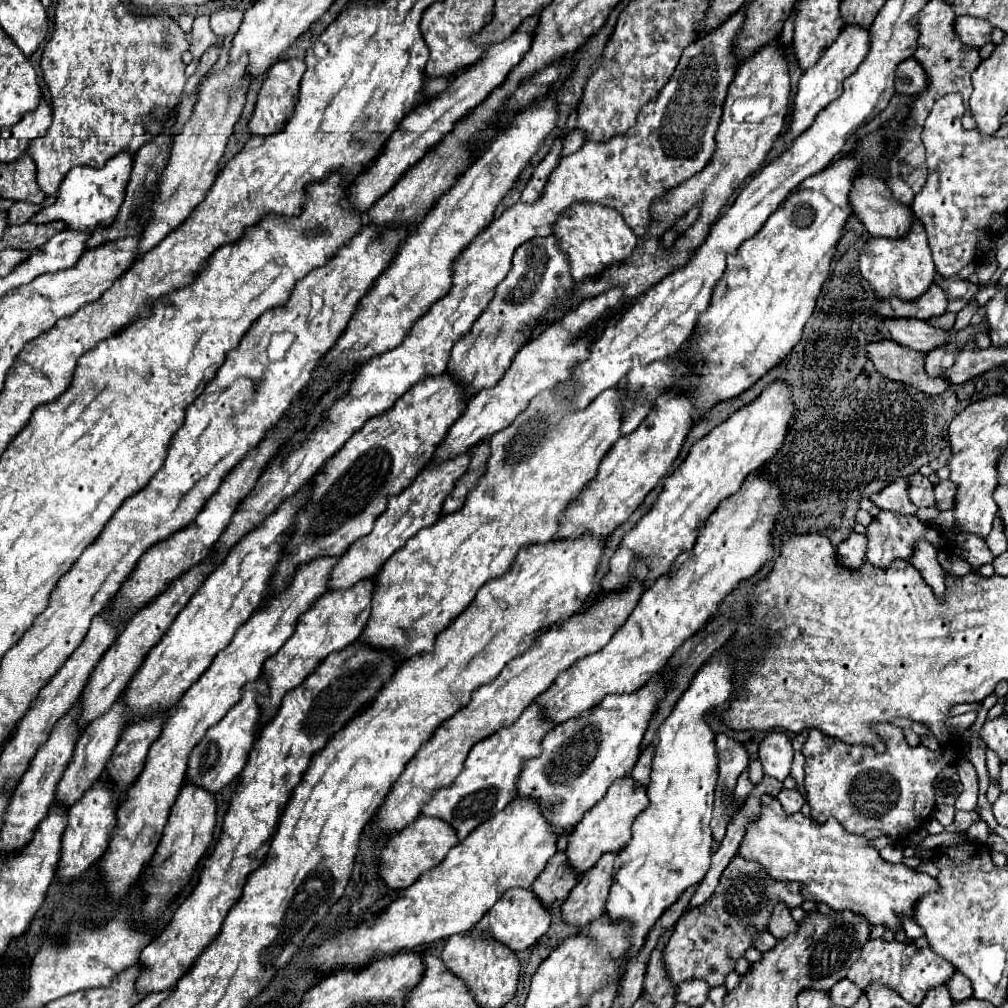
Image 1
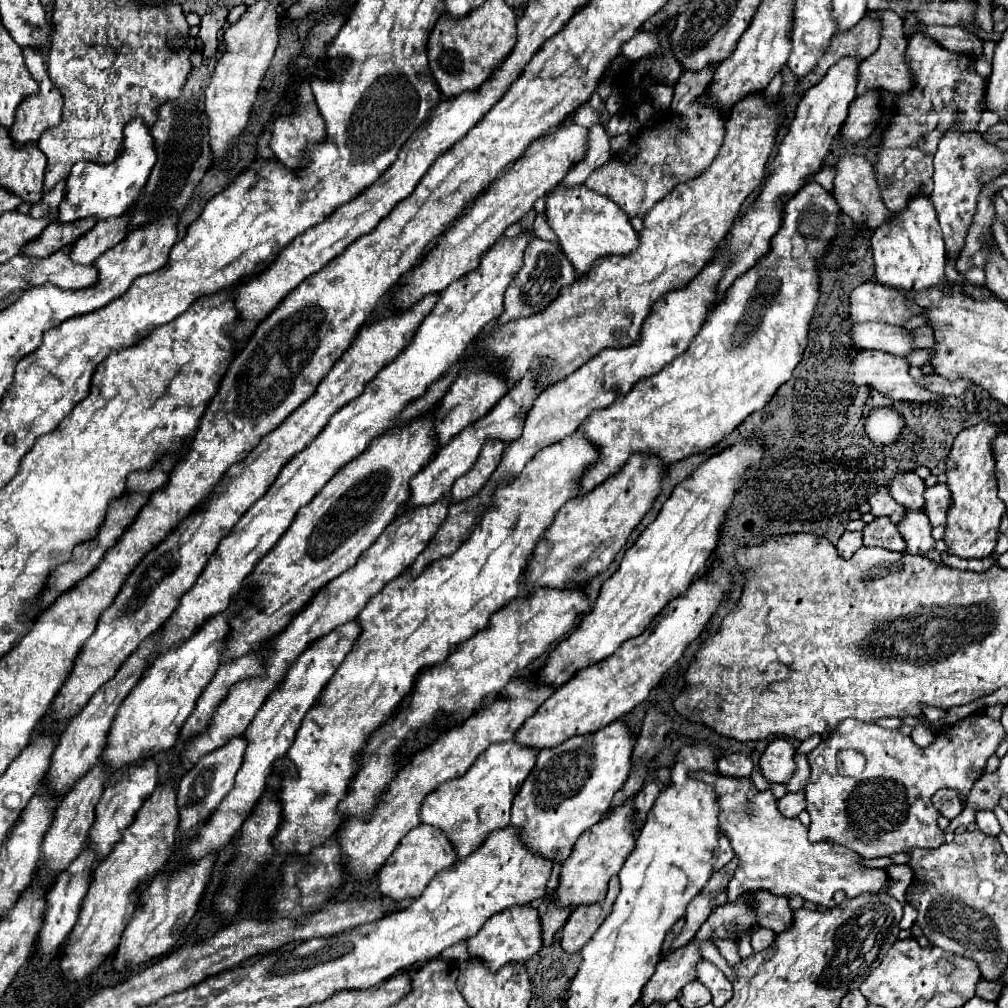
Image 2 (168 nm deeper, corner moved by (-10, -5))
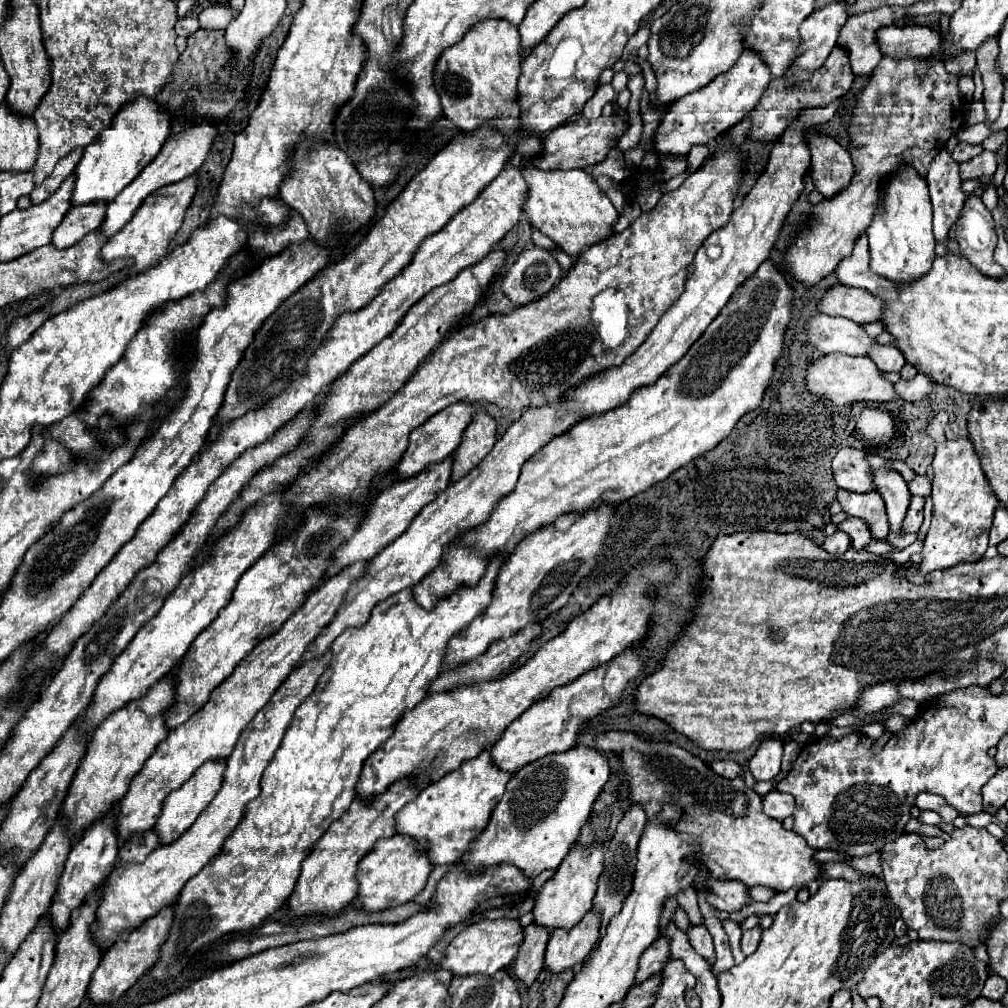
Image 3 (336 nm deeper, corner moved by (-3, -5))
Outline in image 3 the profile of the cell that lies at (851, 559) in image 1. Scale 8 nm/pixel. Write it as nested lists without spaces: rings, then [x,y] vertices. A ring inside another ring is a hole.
[[[837,530],[833,536],[827,536],[827,540],[825,540],[825,544],[823,544],[823,548],[825,548],[827,552],[837,552],[837,554],[847,552],[849,546],[851,546],[851,540],[849,540],[849,536],[847,536],[845,532],[841,532],[841,530]]]

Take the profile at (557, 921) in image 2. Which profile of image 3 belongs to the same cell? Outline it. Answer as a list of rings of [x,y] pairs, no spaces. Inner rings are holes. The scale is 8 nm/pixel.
[[[531,922],[525,928],[525,940],[523,940],[521,952],[517,954],[517,960],[515,960],[515,974],[527,986],[531,986],[531,982],[537,978],[539,970],[545,964],[547,940],[549,940],[549,930],[545,926]]]

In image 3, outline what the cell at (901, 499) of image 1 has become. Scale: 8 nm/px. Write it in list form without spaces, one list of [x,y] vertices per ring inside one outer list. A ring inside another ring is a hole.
[[[839,490],[837,500],[849,516],[863,518],[869,524],[873,536],[877,536],[877,540],[887,538],[889,524],[887,524],[887,514],[885,514],[885,502],[879,492],[857,494],[857,492]]]

